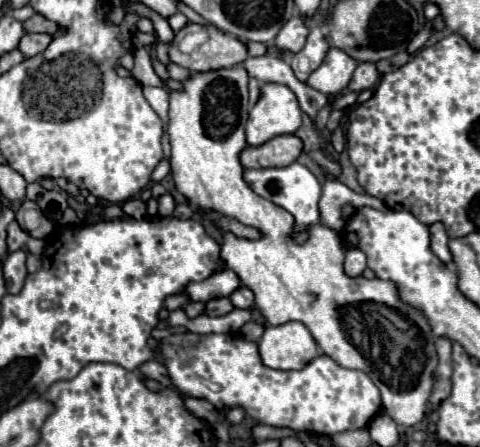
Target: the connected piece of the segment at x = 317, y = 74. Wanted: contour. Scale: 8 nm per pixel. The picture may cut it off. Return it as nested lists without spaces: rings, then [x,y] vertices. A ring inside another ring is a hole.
[[[329,48],[325,60],[321,66],[309,76],[307,84],[323,94],[337,94],[347,90],[349,80],[357,68],[357,60],[353,60],[347,52],[341,52],[339,48]]]

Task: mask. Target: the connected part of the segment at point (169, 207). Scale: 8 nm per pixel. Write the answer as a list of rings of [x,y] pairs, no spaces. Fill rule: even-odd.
[[[171,194],[159,196],[159,198],[157,198],[157,206],[159,206],[159,214],[161,214],[161,216],[171,216],[171,212],[173,212],[173,208],[175,208],[173,196],[171,196]]]

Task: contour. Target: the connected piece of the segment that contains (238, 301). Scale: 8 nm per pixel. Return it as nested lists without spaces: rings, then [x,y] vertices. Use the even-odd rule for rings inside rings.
[[[247,286],[237,288],[237,290],[229,296],[229,300],[231,300],[231,304],[233,304],[235,308],[241,308],[241,310],[253,310],[253,306],[255,306],[255,296],[253,296],[253,292],[251,292]]]

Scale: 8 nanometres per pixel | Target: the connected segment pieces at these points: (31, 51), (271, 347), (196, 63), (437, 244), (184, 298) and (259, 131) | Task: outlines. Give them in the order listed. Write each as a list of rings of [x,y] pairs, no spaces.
[[[25,32],[25,36],[19,42],[19,50],[23,56],[31,58],[39,52],[43,52],[51,42],[51,34],[35,34],[35,32]]]
[[[287,322],[265,328],[259,356],[273,370],[301,370],[319,356],[319,348],[301,322]]]
[[[189,24],[189,26],[185,26],[175,36],[175,42],[169,46],[169,58],[171,58],[171,62],[187,68],[189,72],[211,72],[211,70],[239,66],[247,58],[245,44],[241,40],[229,36],[229,34],[223,34],[215,26],[207,26],[209,38],[199,48],[195,48],[191,54],[183,54],[177,48],[179,40],[185,34],[191,34],[191,32],[197,32],[197,30],[201,30],[201,26]]]
[[[441,222],[429,226],[429,232],[431,232],[431,250],[437,254],[437,258],[445,264],[451,264],[453,262],[453,256],[449,252],[449,236],[445,232],[445,226]]]
[[[177,294],[177,296],[169,296],[167,300],[165,300],[165,308],[169,310],[169,312],[176,310],[178,308],[183,308],[184,305],[188,304],[189,296],[187,294]]]
[[[265,82],[261,86],[261,96],[249,112],[245,126],[247,144],[259,146],[279,134],[295,134],[301,126],[301,108],[297,96],[285,86],[275,82]]]

